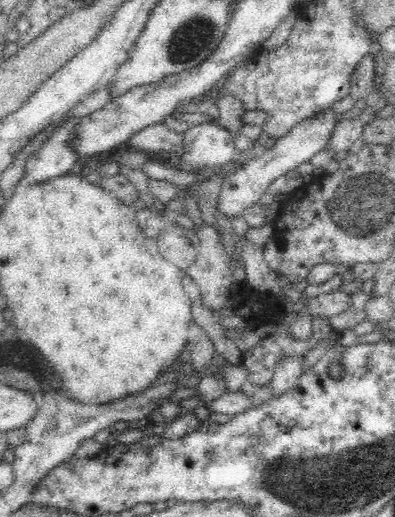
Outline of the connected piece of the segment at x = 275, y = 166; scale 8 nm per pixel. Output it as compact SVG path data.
M331 108L322 110L312 117L303 119L297 123L290 131L277 138L273 147L264 151L260 157L245 162L241 168L234 173L227 174L222 180L222 187L216 202L218 202L218 212L227 216L230 221L235 217L243 215L246 210L255 203L259 203L259 199L266 193L268 186L273 183L274 179L282 177L288 171L297 169L298 165L310 161L316 153L325 149L334 127L336 127L336 117Z

